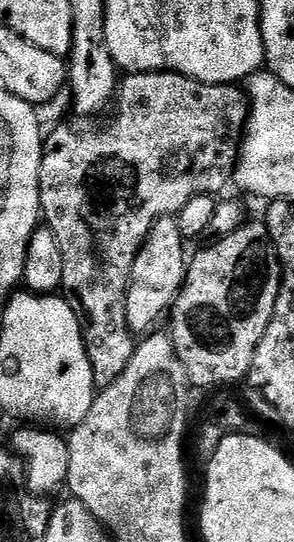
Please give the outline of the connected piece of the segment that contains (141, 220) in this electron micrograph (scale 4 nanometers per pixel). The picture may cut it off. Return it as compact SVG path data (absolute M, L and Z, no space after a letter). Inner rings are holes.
M134 72L121 79L118 103L115 108L116 117L109 124L95 124L97 121L92 118L76 118L73 124L64 124L61 128L50 132L40 171L40 207L46 217L47 227L51 228L58 238L58 250L62 250L62 295L74 310L80 323L86 354L90 358L92 377L97 389L100 390L113 384L122 374L122 370L130 366L130 358L138 343L137 337L126 322L126 290L130 282L130 270L134 266L134 258L138 258L146 238L152 233L152 227L158 221L175 217L186 206L186 202L190 202L190 198L212 196L222 191L227 184L233 183L236 162L240 158L240 146L248 127L250 101L247 91L235 84L207 84L198 82L194 78L186 78L177 72Z

